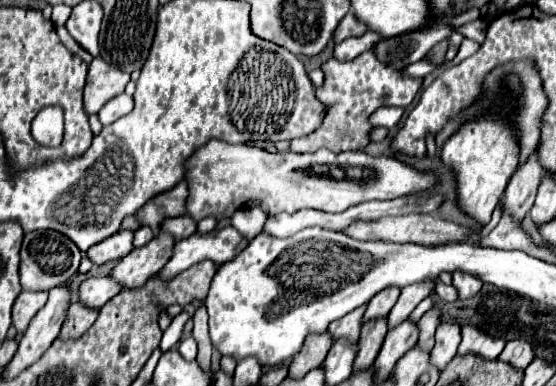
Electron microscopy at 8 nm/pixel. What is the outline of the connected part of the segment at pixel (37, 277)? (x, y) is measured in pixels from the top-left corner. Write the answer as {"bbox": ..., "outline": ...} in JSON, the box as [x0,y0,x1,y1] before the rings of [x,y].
{"bbox":[21,230,81,290],"outline":[[[33,230],[27,232],[21,244],[21,286],[23,290],[51,290],[65,284],[79,268],[81,250],[77,244],[55,230]]]}

